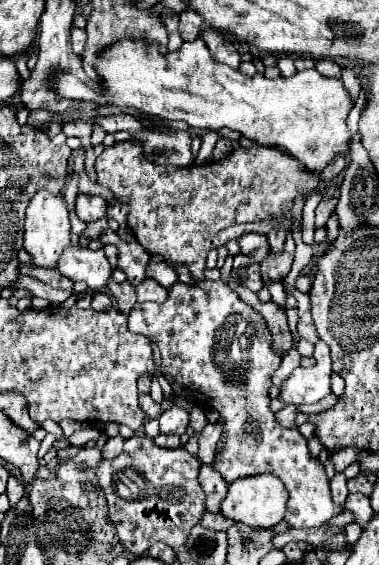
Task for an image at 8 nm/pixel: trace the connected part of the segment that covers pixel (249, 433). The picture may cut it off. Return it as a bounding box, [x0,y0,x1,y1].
[128,281,344,527]

